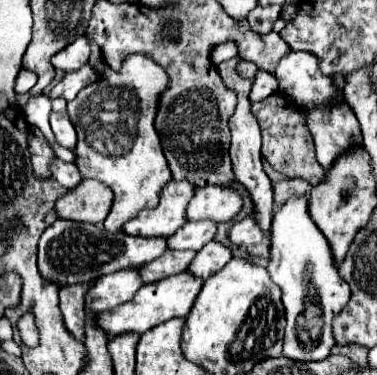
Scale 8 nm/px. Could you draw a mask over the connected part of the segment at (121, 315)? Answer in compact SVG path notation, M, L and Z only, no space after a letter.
M188 270L182 272L182 274L174 274L174 276L166 276L154 284L144 284L136 296L122 304L122 306L116 306L114 310L106 310L98 316L98 324L112 336L116 334L122 334L122 332L138 332L138 334L144 334L146 330L166 322L166 320L172 320L176 316L184 318L188 312L190 312L190 306L194 304L194 298L198 296L198 290L202 288L202 278L196 278L194 274L190 274Z

